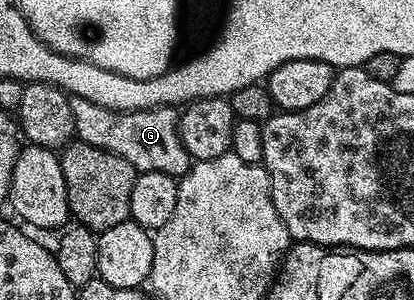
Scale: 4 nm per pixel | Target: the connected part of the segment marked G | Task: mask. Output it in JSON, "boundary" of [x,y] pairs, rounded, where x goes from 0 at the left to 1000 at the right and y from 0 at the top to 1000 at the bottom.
{"boundary":[[[181,317],[169,320],[169,347],[179,447],[196,473],[232,483],[232,497],[251,497],[261,510],[280,510],[280,523],[300,523],[300,537],[309,537],[309,550],[319,550],[336,577],[374,570],[437,590],[459,573],[464,533],[430,440],[432,360],[370,357],[345,370],[283,370],[251,363],[251,350],[229,350]]]}

